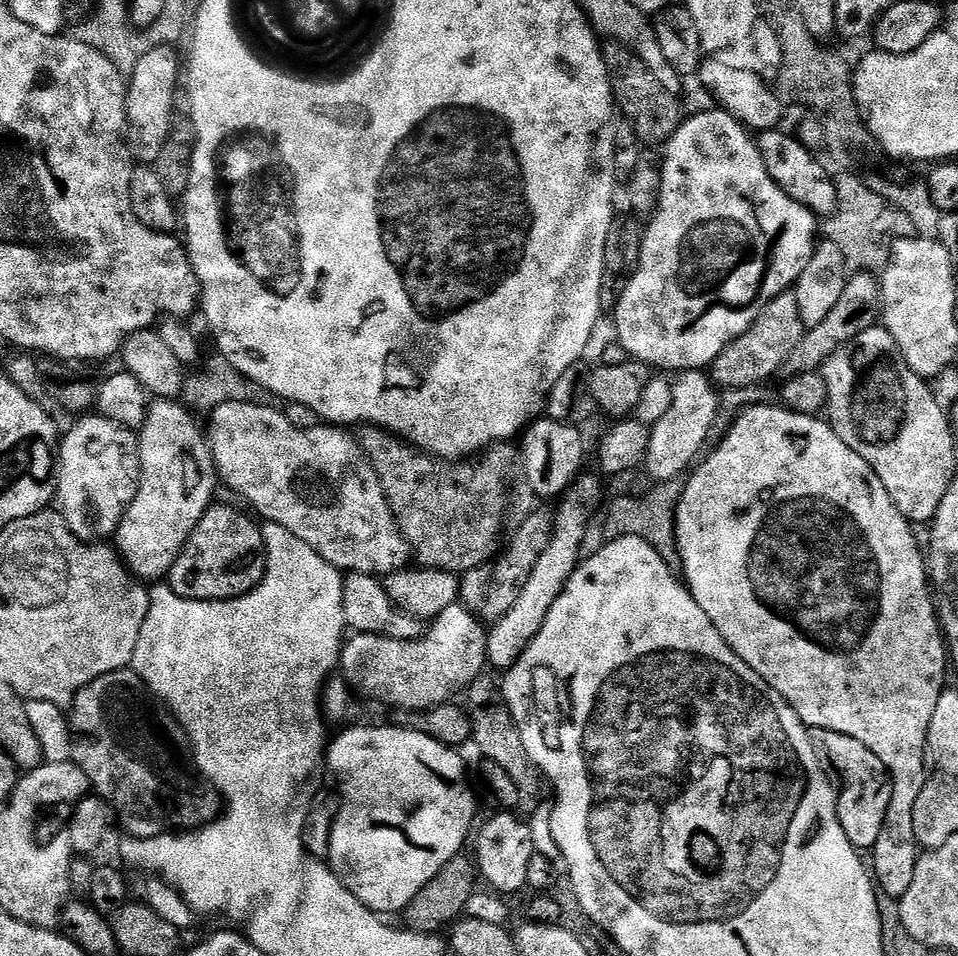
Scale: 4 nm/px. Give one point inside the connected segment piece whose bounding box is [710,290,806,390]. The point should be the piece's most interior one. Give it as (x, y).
(762, 350)

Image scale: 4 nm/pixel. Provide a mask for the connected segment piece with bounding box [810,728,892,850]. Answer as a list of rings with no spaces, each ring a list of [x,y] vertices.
[[[821,728],[811,729],[810,735],[812,745],[816,748],[816,756],[838,785],[836,809],[842,822],[842,830],[846,830],[846,838],[850,838],[857,850],[871,850],[874,842],[878,842],[878,834],[882,834],[886,810],[892,797],[892,786],[882,762],[874,754],[870,754],[870,750],[866,750],[866,746],[858,742],[858,738]]]

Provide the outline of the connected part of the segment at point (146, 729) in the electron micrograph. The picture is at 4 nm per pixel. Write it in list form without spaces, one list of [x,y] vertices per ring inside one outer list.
[[[131,670],[94,678],[94,682],[85,686],[70,705],[72,760],[86,772],[95,795],[124,819],[127,835],[145,842],[151,842],[156,836],[205,828],[214,823],[222,812],[221,797],[196,767],[189,745],[172,733],[173,725],[170,720],[168,725],[167,719],[169,717],[162,711],[161,705],[144,687],[143,680]]]

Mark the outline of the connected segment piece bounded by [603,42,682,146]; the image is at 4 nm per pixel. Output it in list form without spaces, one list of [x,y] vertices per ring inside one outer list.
[[[612,42],[603,49],[603,54],[604,65],[612,83],[612,94],[616,97],[617,105],[621,109],[628,108],[628,116],[632,119],[637,134],[645,140],[645,145],[663,145],[680,128],[682,115],[680,116],[679,103],[681,101],[671,96],[662,86],[662,82],[658,82],[658,78],[650,74],[648,67],[627,48]]]

